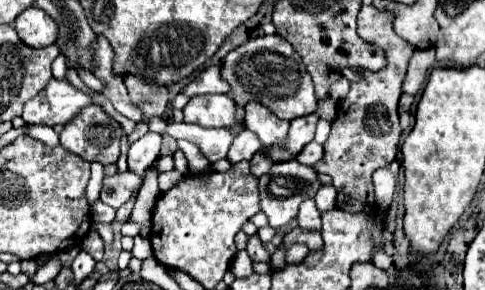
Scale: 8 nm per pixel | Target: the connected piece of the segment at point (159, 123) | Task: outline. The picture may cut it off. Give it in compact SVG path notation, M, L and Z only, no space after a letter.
M149 118L147 124L149 124L149 130L153 132L159 132L159 134L167 132L175 140L185 138L185 140L195 142L211 164L227 156L229 144L239 134L237 130L209 130L209 128L199 128L187 122L181 122L181 124L165 122L165 118Z

